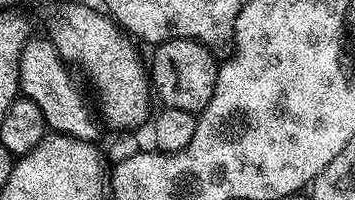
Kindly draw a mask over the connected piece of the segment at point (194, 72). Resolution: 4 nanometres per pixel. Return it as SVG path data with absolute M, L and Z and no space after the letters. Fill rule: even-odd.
M185 38L154 45L152 52L155 53L151 60L149 56L149 79L158 103L173 110L189 110L196 114L203 112L205 106L209 106L209 98L213 98L213 90L217 86L220 61L216 53L201 42Z

